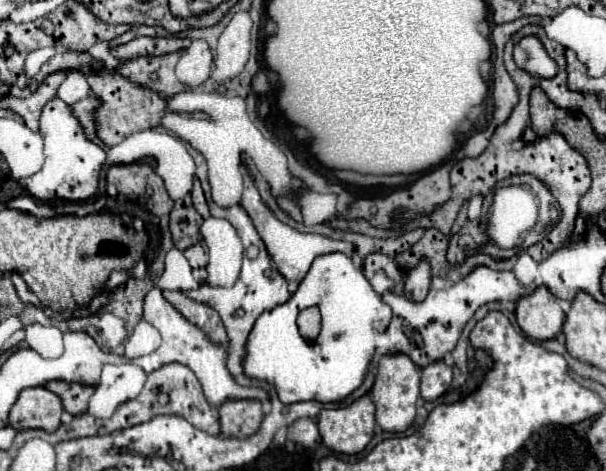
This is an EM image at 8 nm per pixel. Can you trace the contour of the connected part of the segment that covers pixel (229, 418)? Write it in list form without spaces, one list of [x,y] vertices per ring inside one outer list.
[[[244,399],[244,401],[226,401],[220,409],[220,435],[226,437],[250,437],[258,431],[264,413],[260,401]]]

